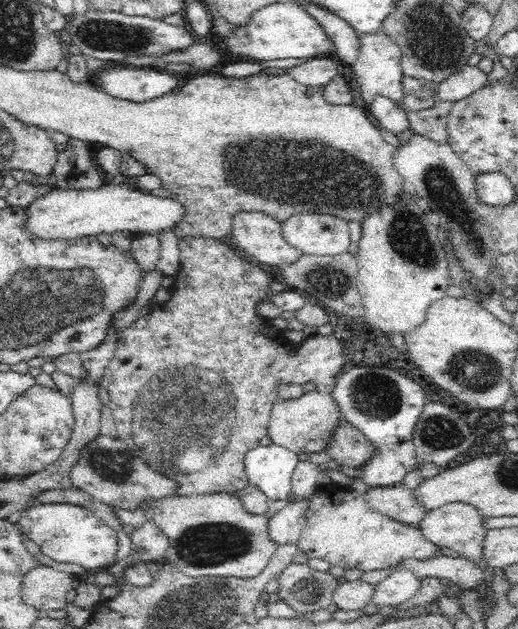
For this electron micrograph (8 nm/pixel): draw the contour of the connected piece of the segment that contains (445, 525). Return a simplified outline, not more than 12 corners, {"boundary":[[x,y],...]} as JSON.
{"boundary":[[459,501],[427,512],[427,541],[482,563],[488,529],[474,505]]}

